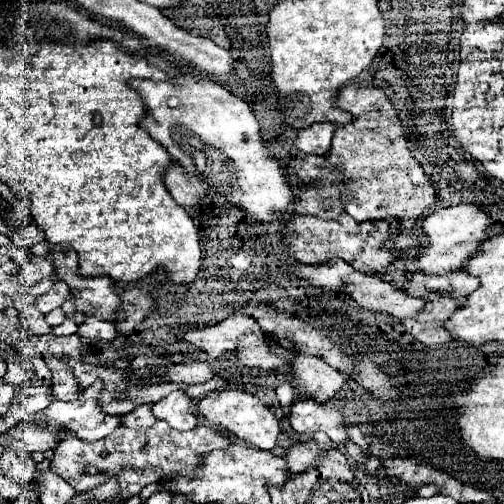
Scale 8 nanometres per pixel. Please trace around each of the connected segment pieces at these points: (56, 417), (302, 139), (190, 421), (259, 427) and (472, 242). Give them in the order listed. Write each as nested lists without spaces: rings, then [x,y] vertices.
[[[95,382],[95,386],[85,388],[81,398],[75,402],[53,400],[43,410],[43,416],[47,418],[47,426],[73,430],[79,438],[87,442],[95,442],[109,436],[115,428],[121,426],[123,416],[103,414],[103,410],[99,410],[101,390],[103,390],[103,384]]]
[[[319,122],[313,124],[305,130],[299,132],[299,140],[297,140],[297,148],[305,154],[319,154],[325,156],[329,152],[331,140],[333,140],[333,132],[335,126],[333,122]]]
[[[175,390],[153,406],[153,414],[159,420],[165,420],[175,430],[191,430],[197,426],[195,400],[189,398],[183,390]]]
[[[217,390],[205,396],[199,402],[199,414],[203,414],[211,424],[219,426],[219,430],[237,436],[239,440],[249,442],[261,450],[273,450],[281,436],[281,424],[273,414],[273,408],[263,404],[253,392],[247,390]]]
[[[457,204],[449,208],[435,210],[423,220],[423,242],[421,254],[415,262],[407,266],[407,272],[425,272],[425,274],[447,274],[465,266],[467,258],[479,254],[483,238],[489,228],[489,214],[475,204]]]

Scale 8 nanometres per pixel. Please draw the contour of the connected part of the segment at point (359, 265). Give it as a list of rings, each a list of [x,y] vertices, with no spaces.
[[[343,214],[337,220],[319,220],[315,216],[295,216],[293,222],[285,228],[285,240],[299,262],[323,264],[331,258],[341,258],[363,274],[379,276],[383,274],[383,270],[387,272],[391,266],[397,266],[397,262],[401,260],[401,254],[403,254],[401,250],[383,248],[383,244],[391,242],[399,232],[401,232],[399,222],[395,218],[357,222],[349,214]]]

